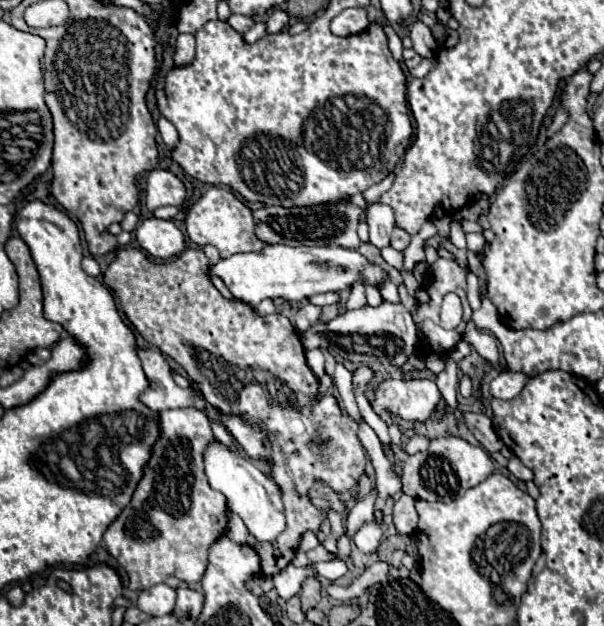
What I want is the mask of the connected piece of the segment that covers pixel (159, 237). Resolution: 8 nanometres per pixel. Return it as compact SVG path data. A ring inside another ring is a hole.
M147 217L145 221L141 221L135 237L143 251L159 259L181 255L185 249L185 237L181 229L173 221L157 217Z

